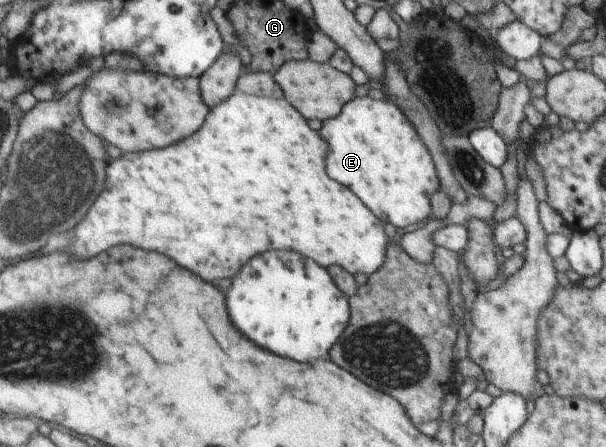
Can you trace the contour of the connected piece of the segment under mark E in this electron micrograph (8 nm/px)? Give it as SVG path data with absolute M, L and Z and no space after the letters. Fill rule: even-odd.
M354 97L343 106L338 116L322 120L317 133L327 143L328 173L332 173L340 185L348 185L348 189L352 189L352 193L360 197L360 202L384 224L390 223L395 228L404 229L418 221L428 220L428 197L438 185L434 161L430 161L431 155L422 147L412 125L406 123L404 115L394 103L390 103L390 99Z

